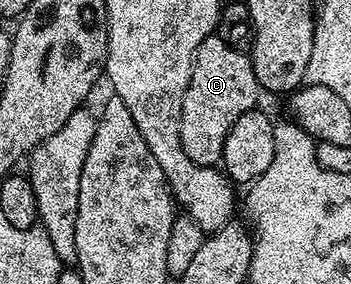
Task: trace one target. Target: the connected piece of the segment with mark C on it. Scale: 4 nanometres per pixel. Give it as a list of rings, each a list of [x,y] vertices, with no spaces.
[[[217,33],[205,37],[195,54],[189,89],[185,89],[185,101],[181,105],[179,132],[185,157],[198,167],[216,166],[223,158],[225,137],[229,137],[233,121],[237,121],[241,113],[256,110],[259,95],[261,88],[253,73],[250,54],[225,45]]]

